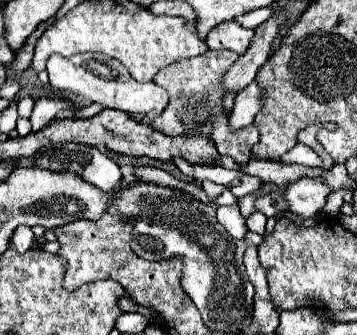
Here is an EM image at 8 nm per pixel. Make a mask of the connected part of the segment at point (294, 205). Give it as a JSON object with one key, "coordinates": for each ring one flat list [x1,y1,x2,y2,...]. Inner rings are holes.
{"coordinates":[[300,178,294,184,288,184,282,192,282,198,288,204,288,210,292,214,298,214,302,218,312,218,322,210,326,204,326,196,330,194,330,188,324,186,318,180,312,178]]}

